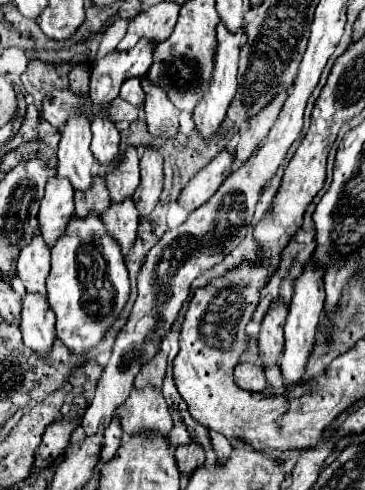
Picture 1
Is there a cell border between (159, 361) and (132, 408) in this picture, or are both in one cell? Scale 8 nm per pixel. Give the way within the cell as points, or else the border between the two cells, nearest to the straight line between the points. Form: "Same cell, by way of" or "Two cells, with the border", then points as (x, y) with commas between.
Two cells, with the border (135, 387), (142, 388), (142, 386), (154, 385), (155, 387), (160, 388)

